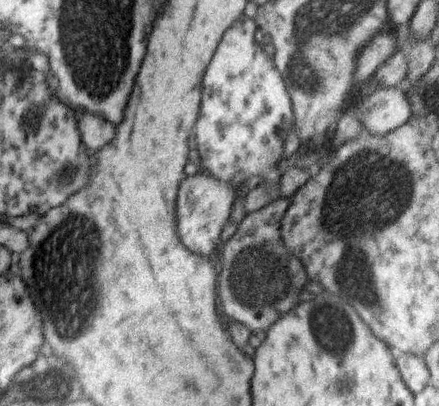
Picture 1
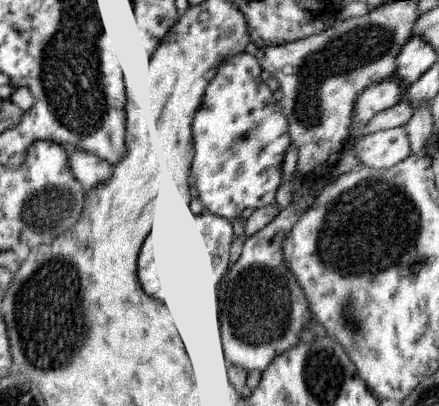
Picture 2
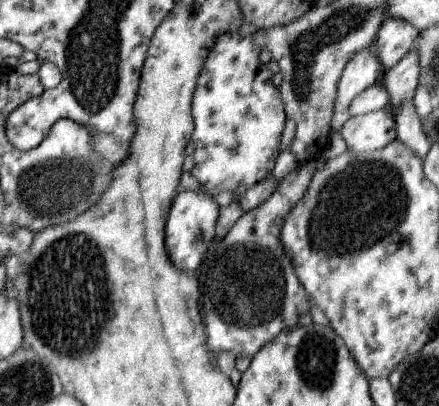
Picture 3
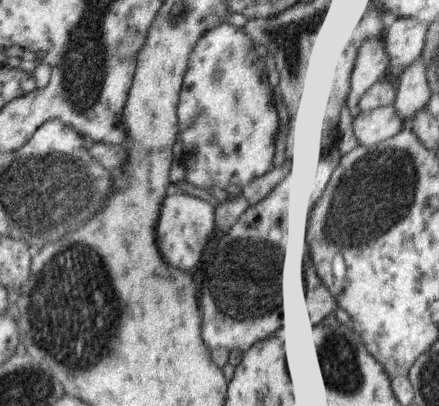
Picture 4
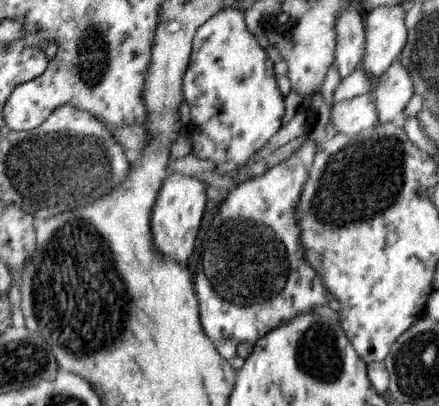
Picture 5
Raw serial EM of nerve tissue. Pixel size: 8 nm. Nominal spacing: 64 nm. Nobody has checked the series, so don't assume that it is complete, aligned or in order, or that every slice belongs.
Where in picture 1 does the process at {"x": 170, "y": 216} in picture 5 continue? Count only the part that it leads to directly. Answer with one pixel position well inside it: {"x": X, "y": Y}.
{"x": 202, "y": 209}

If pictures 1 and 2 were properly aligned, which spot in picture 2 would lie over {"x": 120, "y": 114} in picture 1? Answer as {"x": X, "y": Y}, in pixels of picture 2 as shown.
{"x": 112, "y": 150}

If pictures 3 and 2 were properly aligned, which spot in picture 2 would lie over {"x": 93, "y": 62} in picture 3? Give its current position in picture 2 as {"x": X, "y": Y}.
{"x": 73, "y": 85}

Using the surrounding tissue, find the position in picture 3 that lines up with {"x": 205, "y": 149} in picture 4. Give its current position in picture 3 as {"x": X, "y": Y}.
{"x": 213, "y": 145}

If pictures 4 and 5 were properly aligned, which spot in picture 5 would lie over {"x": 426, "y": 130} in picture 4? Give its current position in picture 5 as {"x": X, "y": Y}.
{"x": 412, "y": 120}

